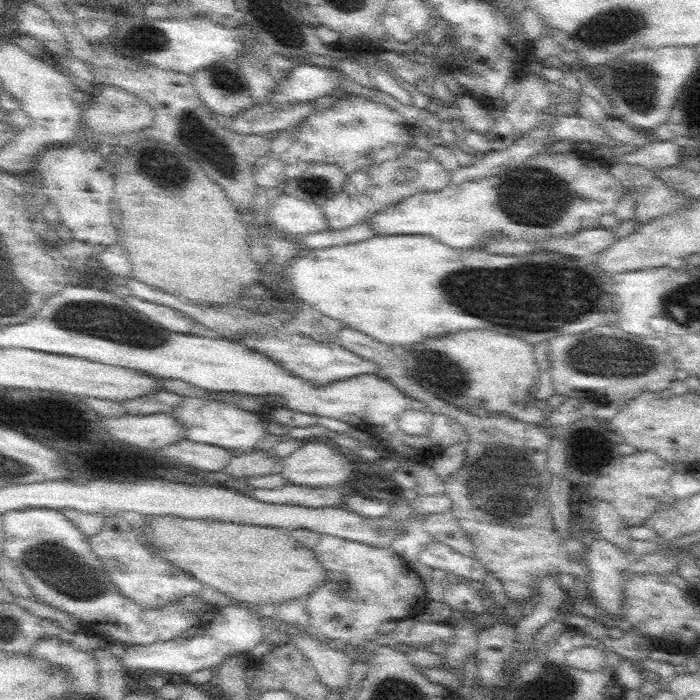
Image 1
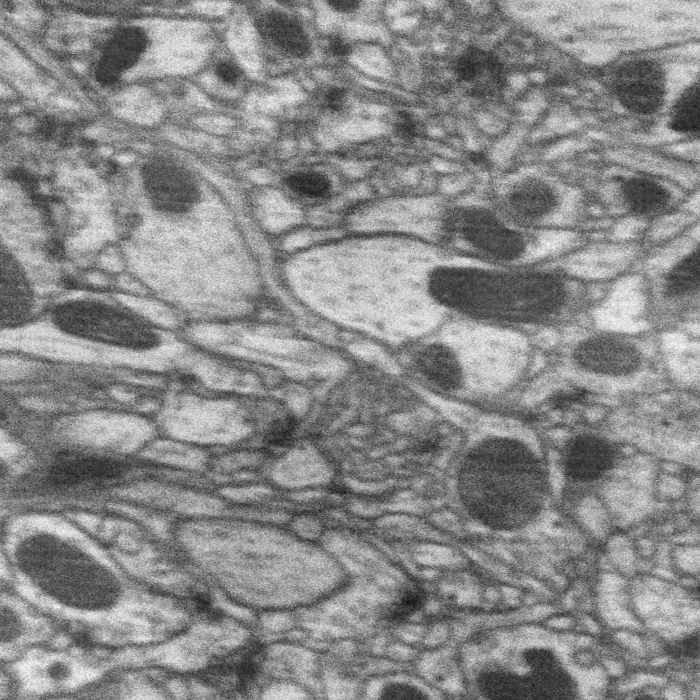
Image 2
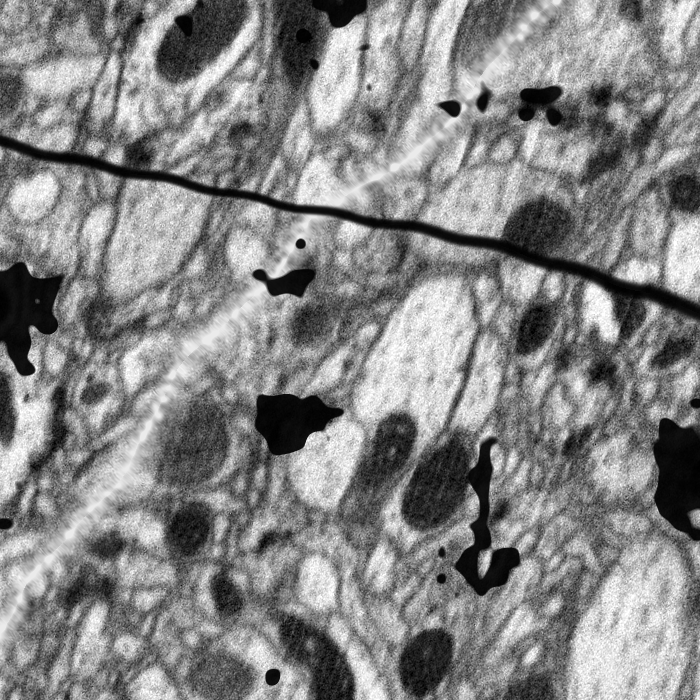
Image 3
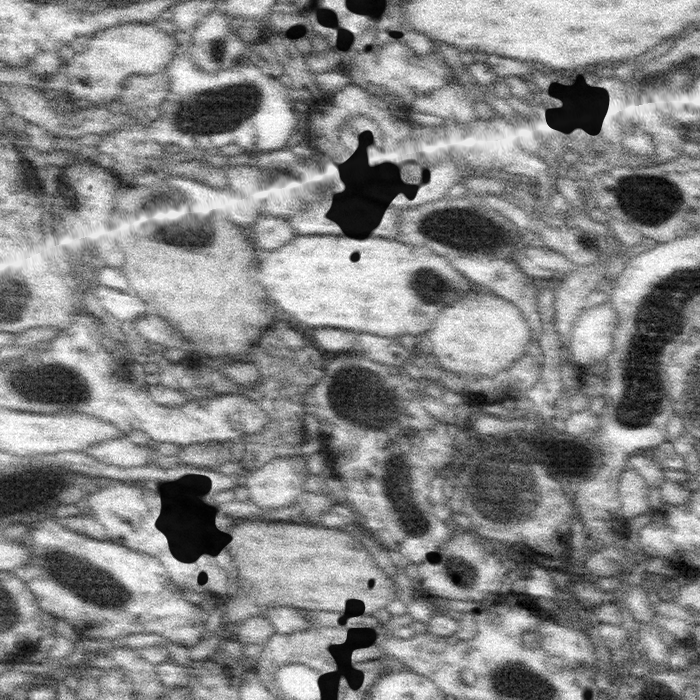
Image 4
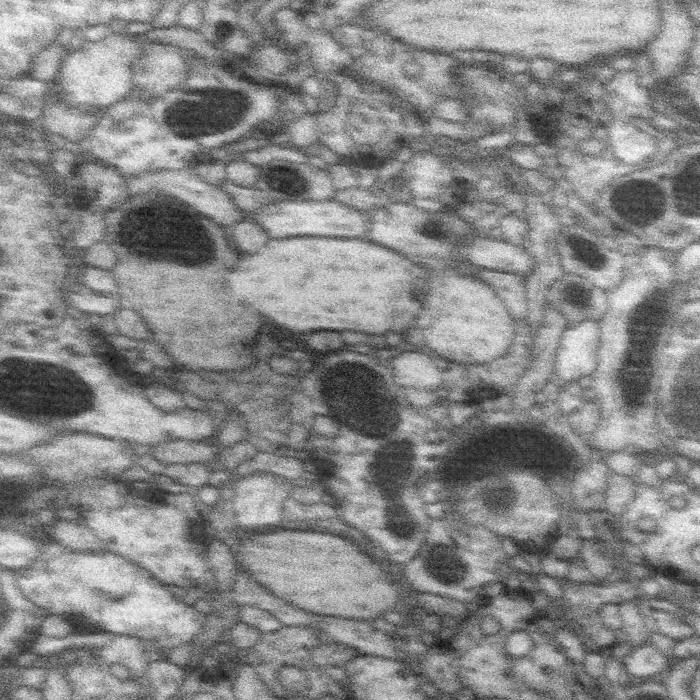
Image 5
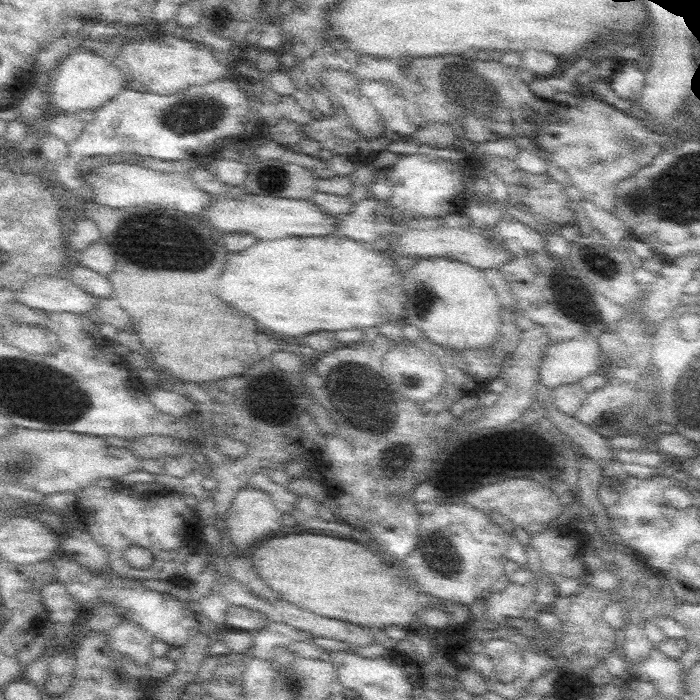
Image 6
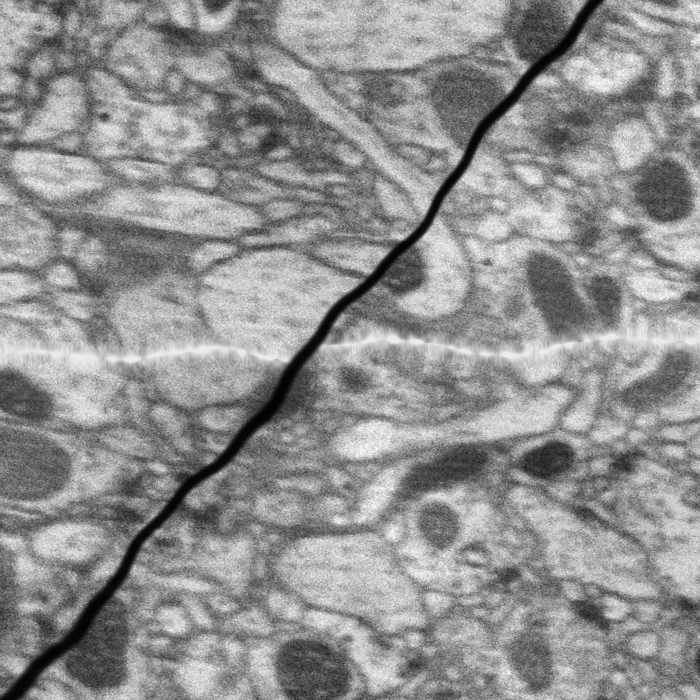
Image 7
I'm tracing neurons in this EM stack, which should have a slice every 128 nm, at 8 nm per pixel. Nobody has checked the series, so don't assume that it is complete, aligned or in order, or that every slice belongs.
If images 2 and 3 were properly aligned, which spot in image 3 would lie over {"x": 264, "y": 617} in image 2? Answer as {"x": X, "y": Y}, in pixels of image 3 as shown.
{"x": 115, "y": 188}

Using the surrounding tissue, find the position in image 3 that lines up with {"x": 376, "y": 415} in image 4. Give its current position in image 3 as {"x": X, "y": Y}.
{"x": 288, "y": 339}

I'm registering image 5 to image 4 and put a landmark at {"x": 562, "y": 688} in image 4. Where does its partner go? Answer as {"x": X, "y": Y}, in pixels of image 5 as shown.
{"x": 555, "y": 689}

